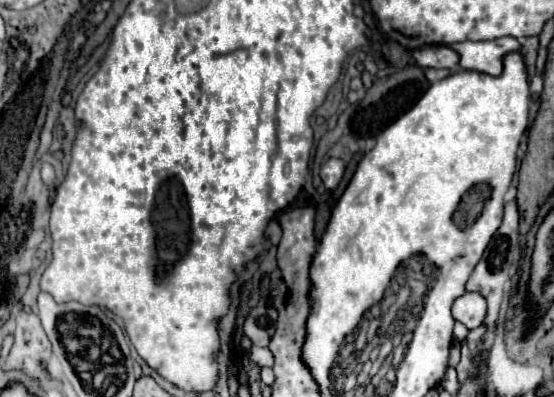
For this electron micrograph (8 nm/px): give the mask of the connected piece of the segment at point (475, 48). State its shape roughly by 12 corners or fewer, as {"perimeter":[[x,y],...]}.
{"perimeter":[[513,37],[461,41],[459,53],[459,67],[501,75],[503,57],[519,51]]}

